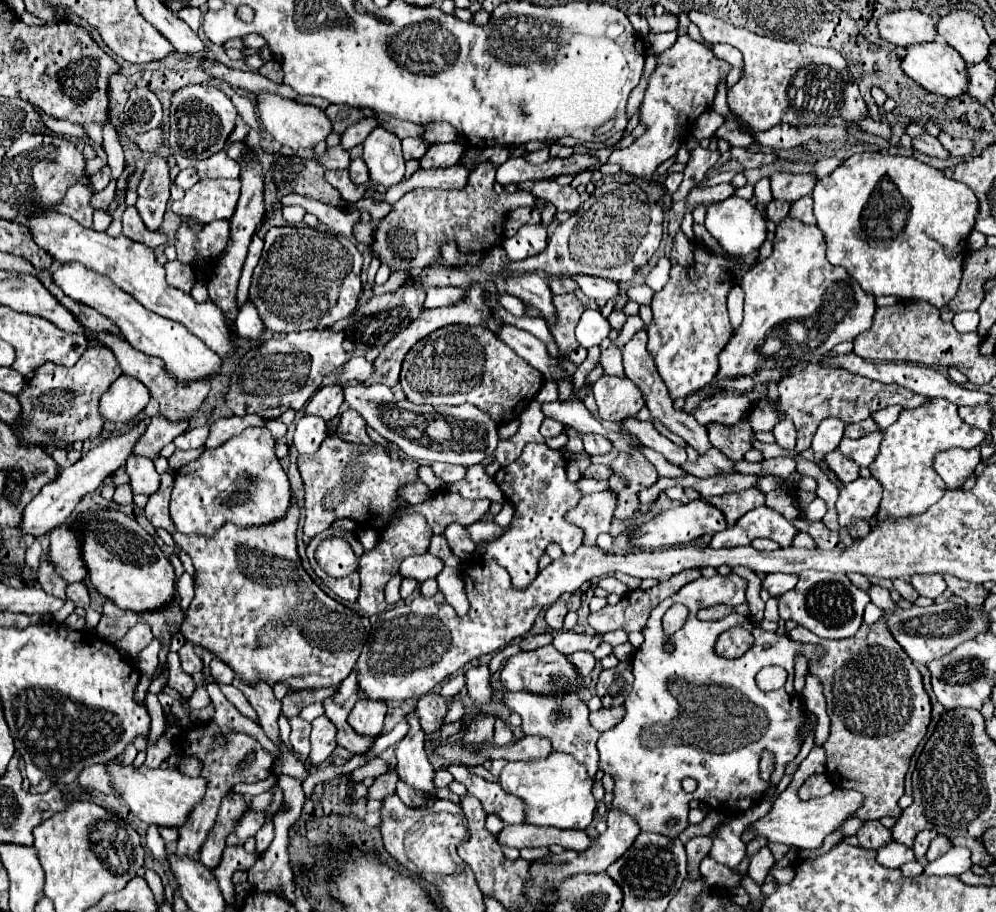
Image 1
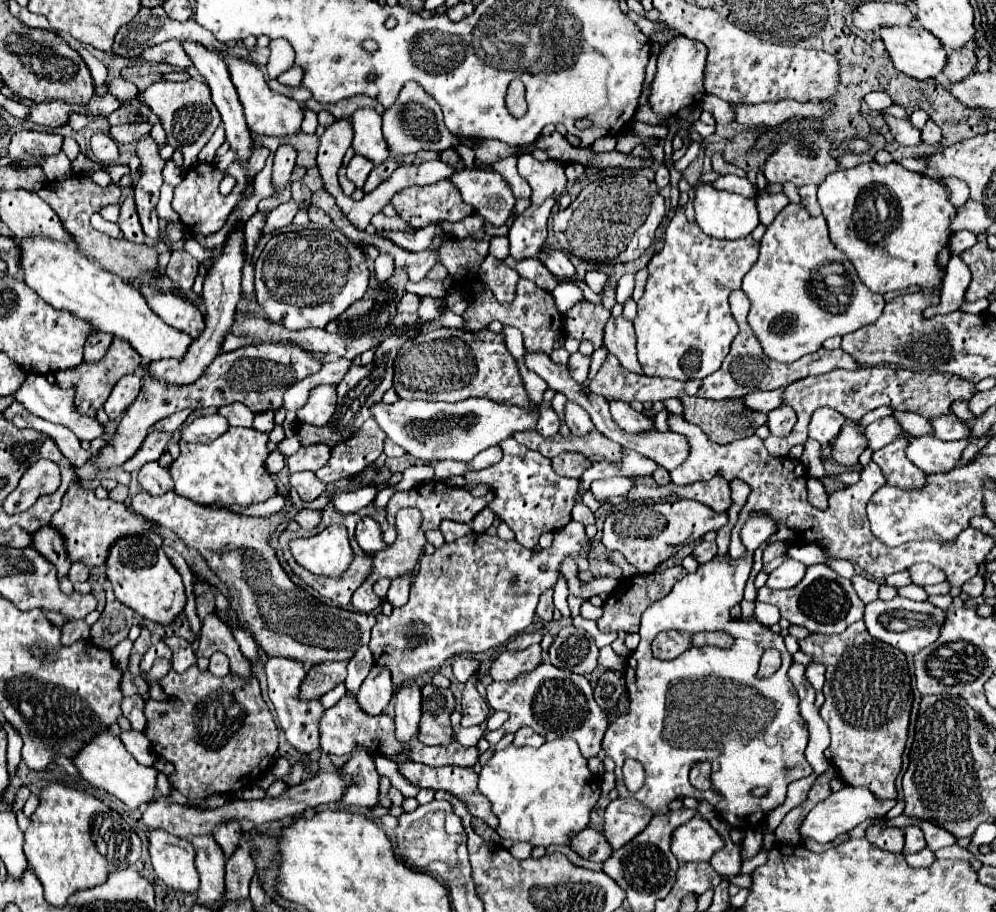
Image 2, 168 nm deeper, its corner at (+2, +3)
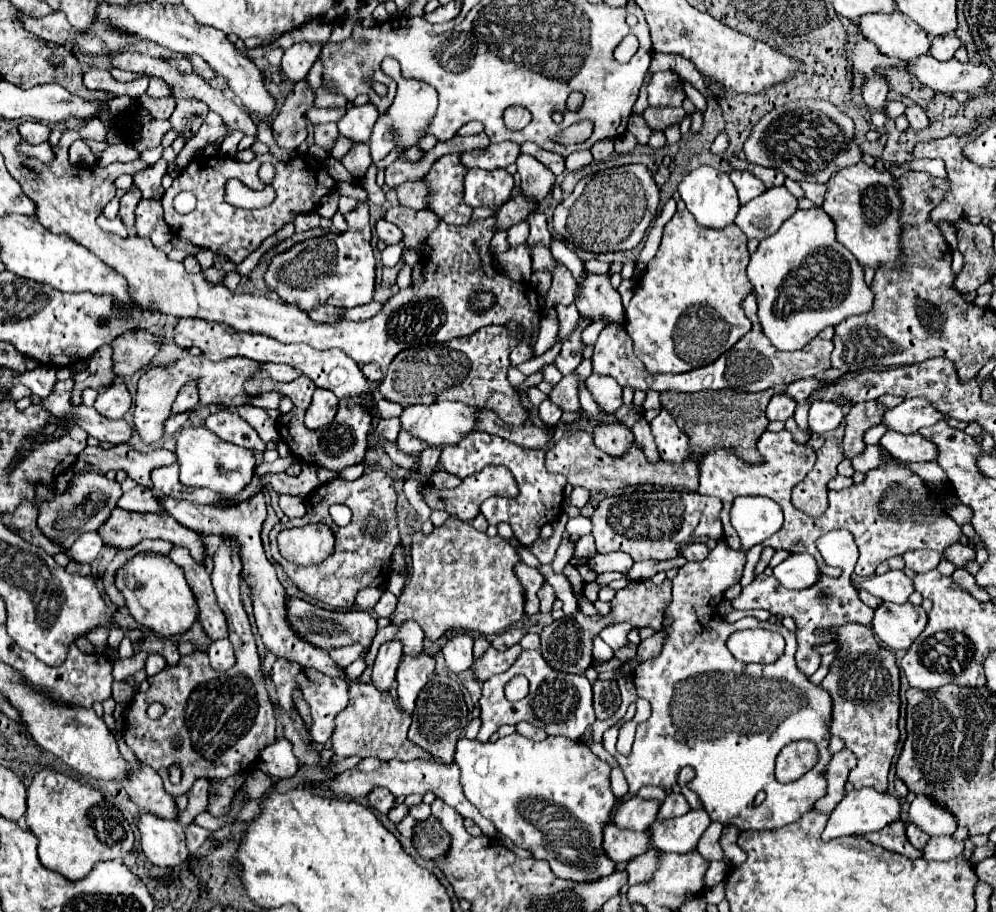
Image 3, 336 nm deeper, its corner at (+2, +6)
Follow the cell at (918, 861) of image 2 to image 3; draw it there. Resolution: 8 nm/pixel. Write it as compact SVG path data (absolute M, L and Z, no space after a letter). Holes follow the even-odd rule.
M940 836L940 838L930 838L928 844L924 846L924 858L926 860L950 860L960 856L964 850L962 842L954 842L952 836Z

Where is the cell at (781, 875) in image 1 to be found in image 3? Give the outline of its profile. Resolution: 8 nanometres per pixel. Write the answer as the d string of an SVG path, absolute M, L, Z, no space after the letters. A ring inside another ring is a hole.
M718 861L718 864L712 862L708 872L706 872L706 888L712 888L712 886L716 886L716 882L719 883L720 880L724 880L728 871L729 869L725 862Z

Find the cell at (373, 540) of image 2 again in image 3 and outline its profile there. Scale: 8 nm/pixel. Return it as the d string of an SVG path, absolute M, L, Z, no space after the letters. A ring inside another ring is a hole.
M490 466L490 468L484 468L482 472L474 474L474 476L468 476L462 480L462 484L454 490L444 490L444 488L436 488L436 486L430 486L430 484L424 484L422 490L420 490L424 502L432 508L432 510L444 510L460 520L472 520L478 512L480 512L480 504L490 498L490 496L516 496L518 494L518 488L514 484L514 476L512 472L506 468L506 466Z

